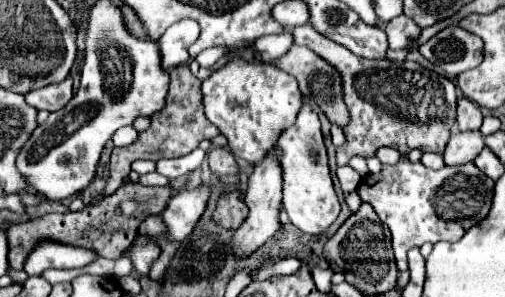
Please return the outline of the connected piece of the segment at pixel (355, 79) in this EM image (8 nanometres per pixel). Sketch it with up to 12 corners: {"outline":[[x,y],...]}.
{"outline":[[294,27],[342,75],[352,113],[340,167],[380,147],[444,151],[450,79],[408,59],[356,57]]}

